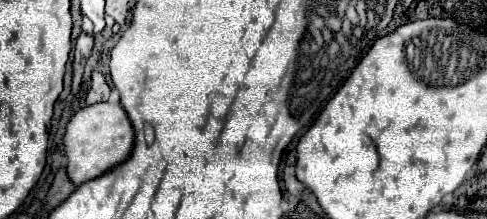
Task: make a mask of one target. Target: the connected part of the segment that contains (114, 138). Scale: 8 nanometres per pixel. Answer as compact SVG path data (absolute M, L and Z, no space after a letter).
M100 102L76 110L68 120L64 132L64 156L68 160L66 164L68 178L72 180L74 186L80 186L86 180L92 180L102 172L118 166L130 154L132 142L134 142L132 126L120 104Z

